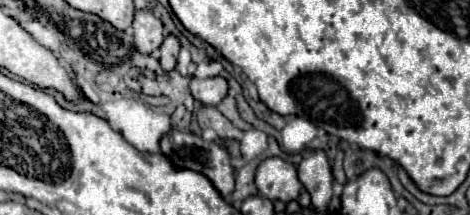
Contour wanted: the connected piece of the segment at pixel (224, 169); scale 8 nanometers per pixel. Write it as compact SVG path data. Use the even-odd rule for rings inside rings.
M175 128L167 138L163 138L161 152L169 156L175 166L205 174L221 196L229 196L233 192L235 170L229 164L229 154L223 146Z

